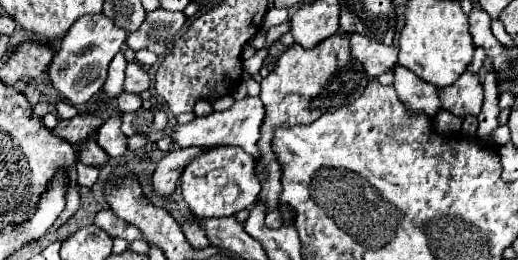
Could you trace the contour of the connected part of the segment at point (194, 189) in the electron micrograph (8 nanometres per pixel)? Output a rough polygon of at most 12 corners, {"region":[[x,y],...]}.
{"region":[[212,147],[180,179],[194,217],[230,217],[258,201],[256,163]]}

